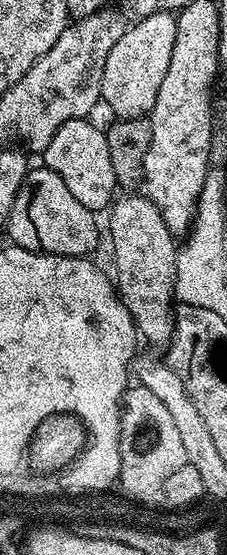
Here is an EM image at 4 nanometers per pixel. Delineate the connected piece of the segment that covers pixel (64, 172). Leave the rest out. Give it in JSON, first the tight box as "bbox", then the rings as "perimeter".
{"bbox":[42,119,117,214],"perimeter":[[[91,119],[71,120],[66,122],[50,138],[50,142],[45,146],[42,153],[43,167],[54,170],[62,182],[66,182],[66,187],[82,206],[86,206],[90,211],[97,214],[103,213],[113,203],[117,195],[116,179],[114,178],[114,166],[110,162],[110,146],[103,127],[95,128]]]}

